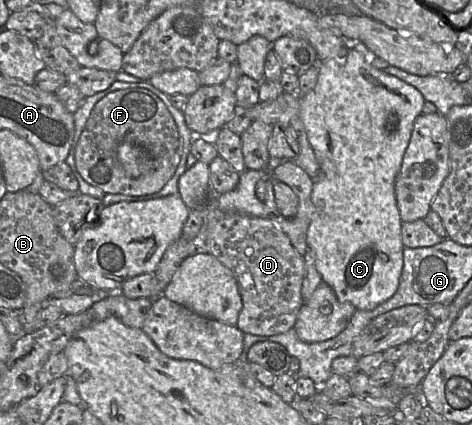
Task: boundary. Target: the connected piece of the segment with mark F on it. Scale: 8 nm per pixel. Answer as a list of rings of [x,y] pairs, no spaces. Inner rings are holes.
[[[133,86],[108,93],[94,106],[75,149],[75,163],[78,172],[91,185],[105,193],[141,196],[159,192],[172,178],[180,162],[181,138],[174,118],[165,104],[147,88]],[[130,142],[146,148],[153,157],[153,169],[138,178],[129,177],[117,157],[121,143]]]

